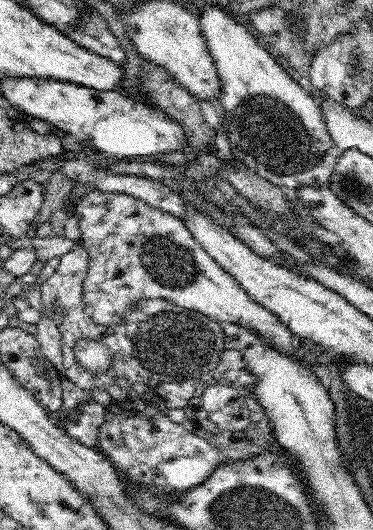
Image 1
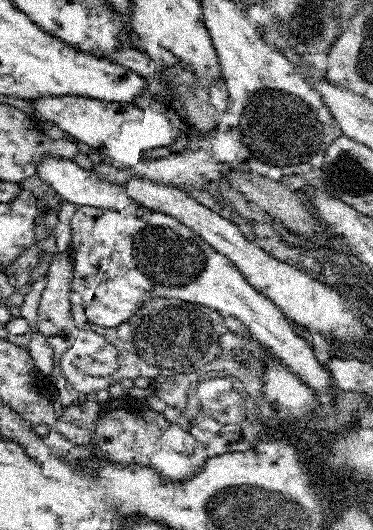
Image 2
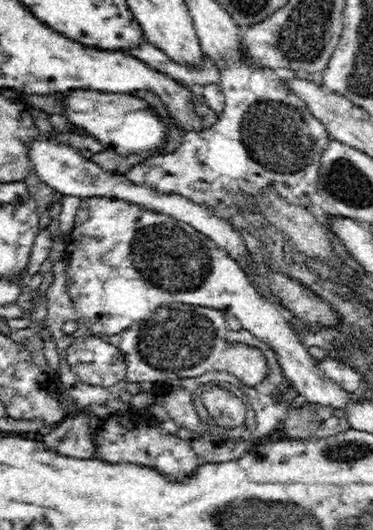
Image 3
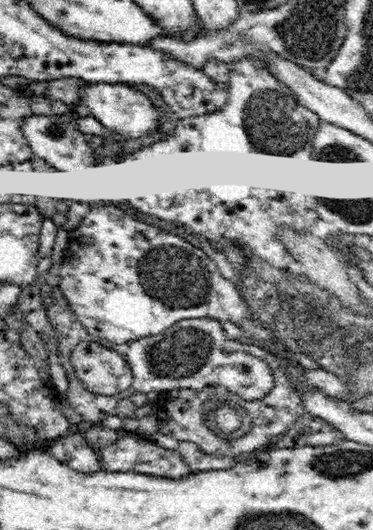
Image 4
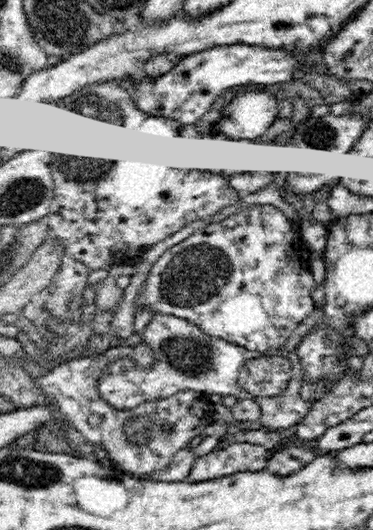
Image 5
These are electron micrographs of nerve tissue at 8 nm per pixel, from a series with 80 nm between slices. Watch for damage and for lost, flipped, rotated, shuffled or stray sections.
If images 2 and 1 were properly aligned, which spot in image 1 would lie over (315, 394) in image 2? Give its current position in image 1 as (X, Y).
(322, 398)

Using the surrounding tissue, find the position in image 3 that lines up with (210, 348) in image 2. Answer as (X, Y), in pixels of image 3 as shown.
(211, 352)

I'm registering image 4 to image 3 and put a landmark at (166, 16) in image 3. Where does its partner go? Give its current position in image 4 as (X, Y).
(167, 1)

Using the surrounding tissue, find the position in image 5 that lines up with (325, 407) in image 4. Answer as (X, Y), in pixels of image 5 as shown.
(46, 409)

